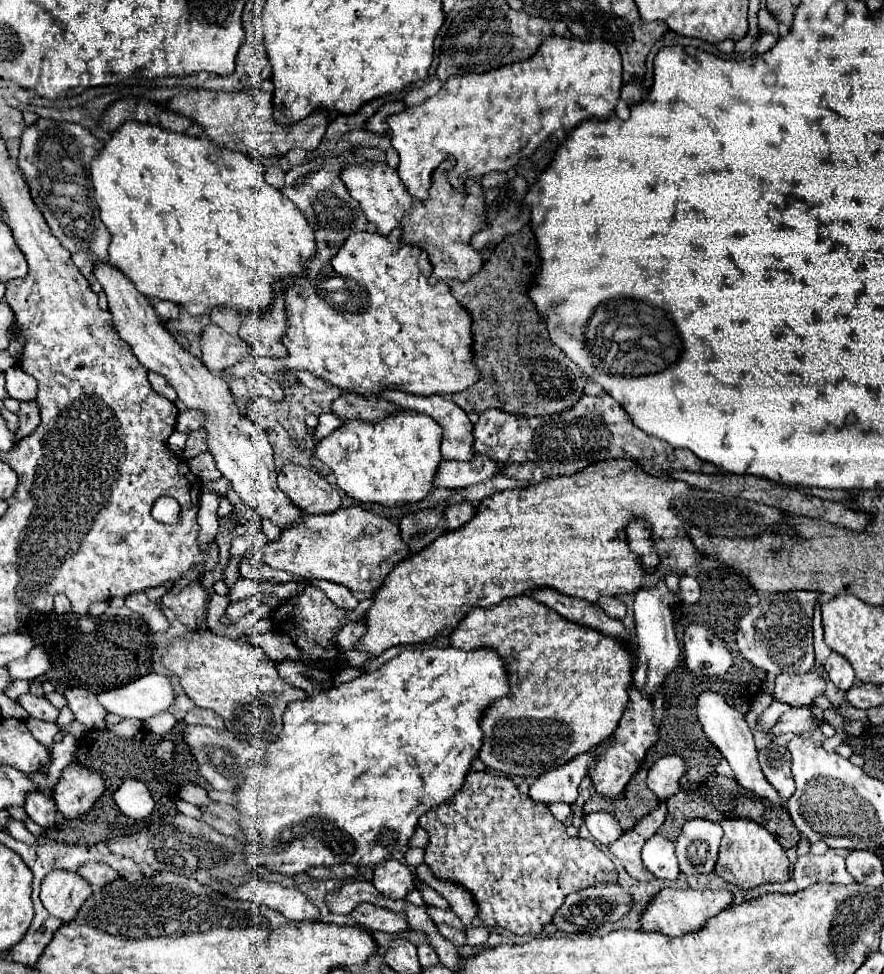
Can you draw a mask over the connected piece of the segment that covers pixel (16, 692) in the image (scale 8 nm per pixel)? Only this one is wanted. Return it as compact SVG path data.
M17 680L14 681L12 687L6 689L5 694L11 699L16 700L21 694L29 691L31 681L30 680Z

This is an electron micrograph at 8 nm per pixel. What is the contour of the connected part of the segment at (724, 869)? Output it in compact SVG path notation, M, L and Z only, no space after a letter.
M728 819L720 823L724 829L724 837L718 849L716 859L716 875L722 875L730 885L740 887L744 891L768 883L784 883L790 879L788 873L788 857L780 843L758 823L746 819Z

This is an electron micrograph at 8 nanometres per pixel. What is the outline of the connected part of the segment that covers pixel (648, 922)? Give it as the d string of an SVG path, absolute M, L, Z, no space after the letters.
M662 889L658 891L640 915L640 931L660 931L664 935L682 935L700 929L710 917L718 915L732 901L730 891L692 891L692 889Z

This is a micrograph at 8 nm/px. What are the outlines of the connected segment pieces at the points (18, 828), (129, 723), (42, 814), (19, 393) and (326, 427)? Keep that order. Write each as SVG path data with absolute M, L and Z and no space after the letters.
M10 819L8 831L10 831L10 835L12 835L14 839L18 839L18 841L24 841L24 843L28 843L28 845L38 845L38 839L36 839L36 837L24 827L24 823L20 823L20 821Z
M124 719L120 721L118 725L110 725L108 731L112 731L116 737L122 737L122 739L130 739L138 733L138 729L142 727L142 723L138 719Z
M40 791L30 793L30 797L26 797L24 811L42 829L56 829L58 827L56 805L54 805L54 799L48 793L40 793Z
M14 365L14 367L10 367L6 371L6 389L8 389L10 397L16 399L16 401L36 397L36 381L34 381L34 377L22 373L22 369L18 369L18 365Z
M324 413L324 415L320 415L320 423L318 423L318 427L316 427L316 437L318 439L322 439L322 437L326 437L326 435L330 435L334 429L338 429L340 425L344 423L344 419L340 417L336 417L336 413Z

